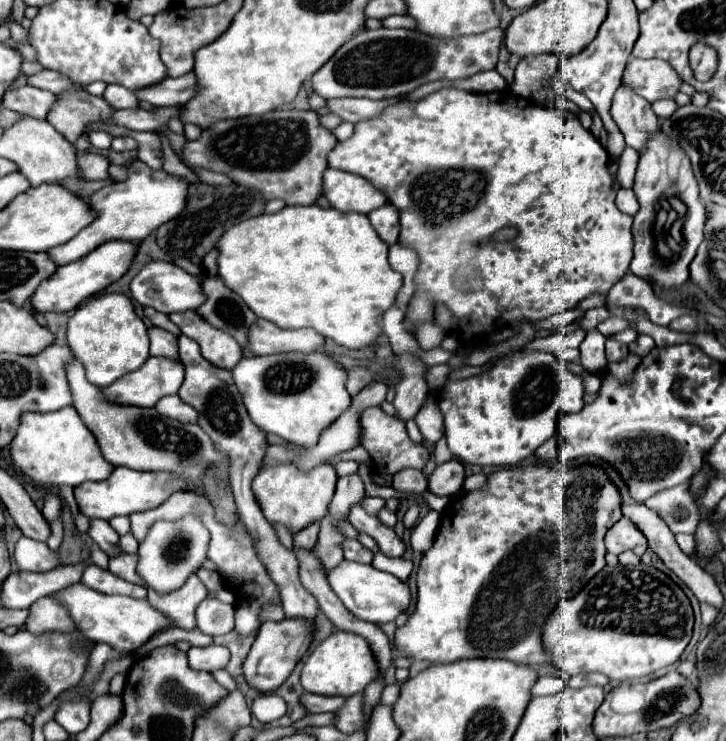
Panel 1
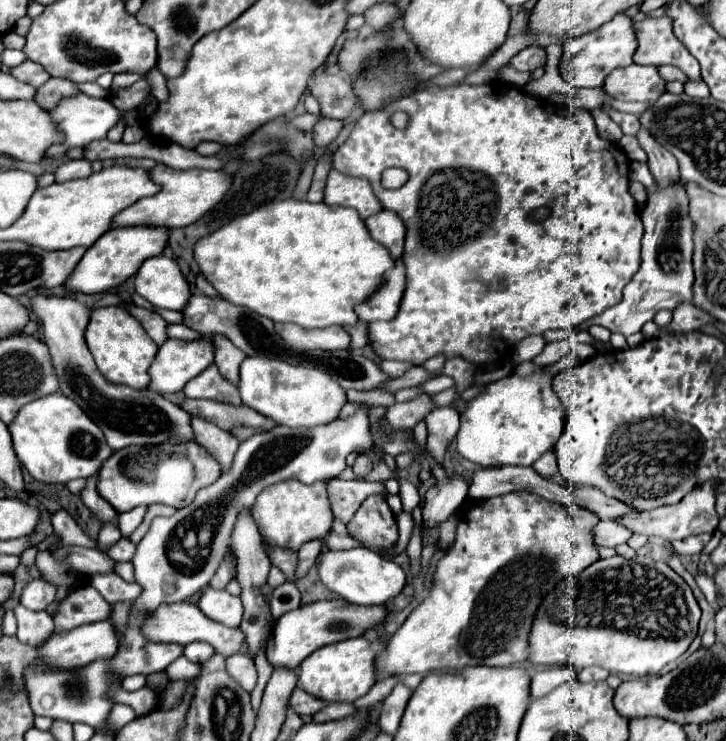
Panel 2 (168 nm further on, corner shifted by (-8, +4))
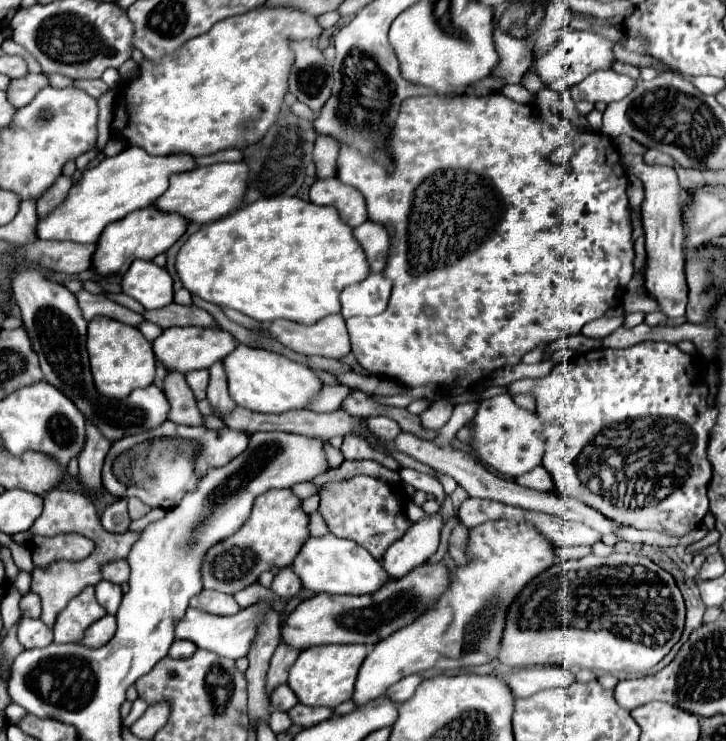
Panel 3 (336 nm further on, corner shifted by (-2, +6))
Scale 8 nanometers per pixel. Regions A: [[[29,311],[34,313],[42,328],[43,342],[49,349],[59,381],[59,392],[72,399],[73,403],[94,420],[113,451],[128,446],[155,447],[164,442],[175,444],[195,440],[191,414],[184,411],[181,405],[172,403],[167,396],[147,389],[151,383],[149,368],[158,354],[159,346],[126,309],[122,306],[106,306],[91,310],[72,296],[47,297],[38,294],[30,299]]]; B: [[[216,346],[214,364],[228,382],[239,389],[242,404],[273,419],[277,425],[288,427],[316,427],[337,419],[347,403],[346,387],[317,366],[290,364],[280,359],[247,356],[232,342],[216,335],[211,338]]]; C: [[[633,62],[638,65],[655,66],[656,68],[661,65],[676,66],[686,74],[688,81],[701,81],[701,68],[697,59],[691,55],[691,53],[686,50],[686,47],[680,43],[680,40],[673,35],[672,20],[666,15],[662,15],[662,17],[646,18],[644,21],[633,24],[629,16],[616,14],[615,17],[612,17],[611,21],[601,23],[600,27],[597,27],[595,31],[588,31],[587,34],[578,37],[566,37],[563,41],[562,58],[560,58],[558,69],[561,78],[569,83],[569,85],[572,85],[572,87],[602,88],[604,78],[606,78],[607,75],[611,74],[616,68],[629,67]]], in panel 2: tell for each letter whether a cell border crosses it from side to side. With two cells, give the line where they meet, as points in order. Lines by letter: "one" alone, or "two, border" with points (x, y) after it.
A: two, border (91, 310), (84, 338), (99, 372), (114, 384), (146, 389)
B: two, border (247, 356), (239, 365), (237, 385)
C: two, border (635, 24), (636, 46), (632, 55), (633, 61)

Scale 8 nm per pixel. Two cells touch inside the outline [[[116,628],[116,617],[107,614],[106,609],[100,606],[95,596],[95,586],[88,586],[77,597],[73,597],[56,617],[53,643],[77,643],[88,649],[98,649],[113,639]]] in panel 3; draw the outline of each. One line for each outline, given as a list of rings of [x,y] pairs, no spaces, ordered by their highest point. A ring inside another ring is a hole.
[[[95,586],[83,589],[60,611],[53,626],[53,643],[77,643],[85,629],[107,614],[95,596]]]
[[[106,614],[85,629],[83,637],[77,641],[77,644],[87,647],[88,649],[103,647],[110,639],[113,639],[116,628],[116,617],[114,615]]]

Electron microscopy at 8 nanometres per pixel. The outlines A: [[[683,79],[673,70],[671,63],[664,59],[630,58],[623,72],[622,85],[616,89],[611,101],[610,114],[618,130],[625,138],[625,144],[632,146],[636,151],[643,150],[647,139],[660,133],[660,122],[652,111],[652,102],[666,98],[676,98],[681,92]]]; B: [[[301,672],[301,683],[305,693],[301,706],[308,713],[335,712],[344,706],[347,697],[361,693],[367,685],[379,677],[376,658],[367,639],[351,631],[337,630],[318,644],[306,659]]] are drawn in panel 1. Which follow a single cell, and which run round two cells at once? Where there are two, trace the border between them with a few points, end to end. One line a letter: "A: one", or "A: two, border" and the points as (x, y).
A: two, border (622, 85), (626, 85), (651, 103)
B: two, border (305, 692), (323, 695), (340, 694), (346, 697)

